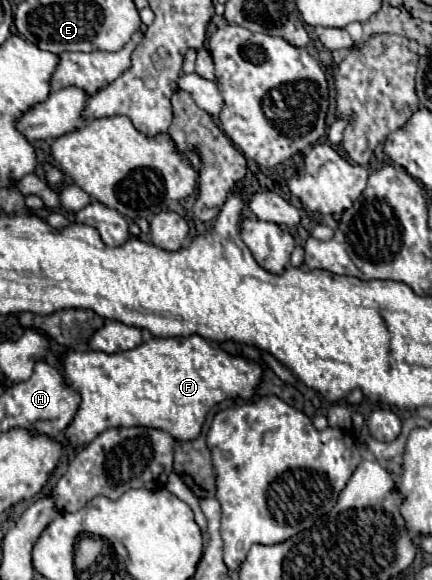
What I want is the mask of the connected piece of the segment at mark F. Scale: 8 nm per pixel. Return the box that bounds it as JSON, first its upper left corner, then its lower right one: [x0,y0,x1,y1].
[60,335,262,447]

